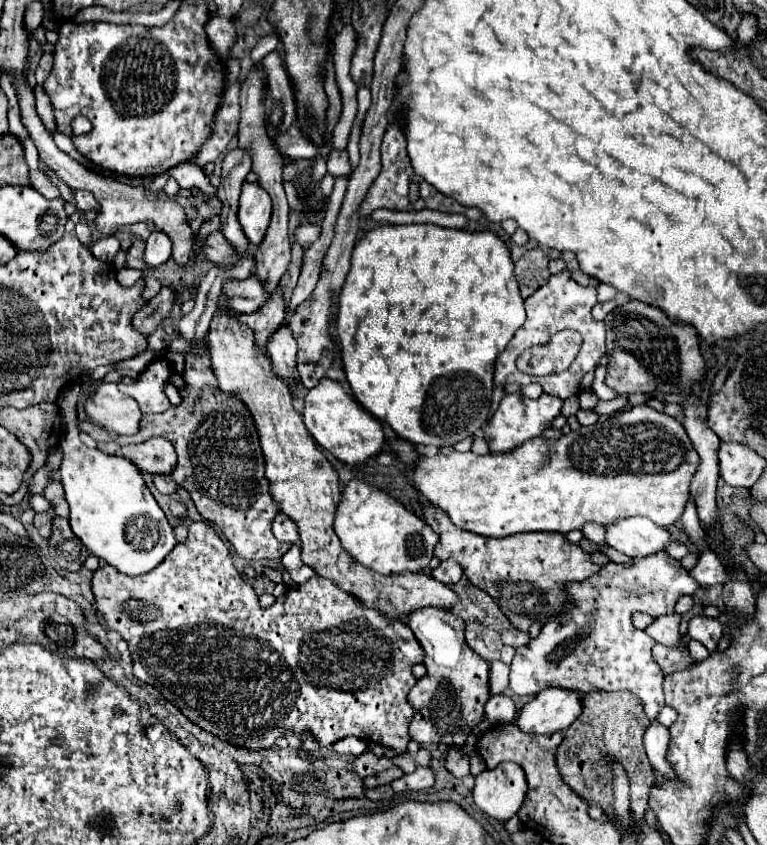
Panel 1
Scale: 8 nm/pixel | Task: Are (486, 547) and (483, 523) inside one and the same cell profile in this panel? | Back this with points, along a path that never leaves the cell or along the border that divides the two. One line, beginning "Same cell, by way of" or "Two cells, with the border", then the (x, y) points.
Two cells, with the border (433, 504), (445, 510), (458, 528), (470, 531), (471, 533), (481, 534), (483, 537), (505, 538), (514, 534), (539, 532)

